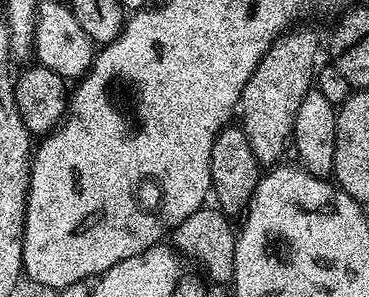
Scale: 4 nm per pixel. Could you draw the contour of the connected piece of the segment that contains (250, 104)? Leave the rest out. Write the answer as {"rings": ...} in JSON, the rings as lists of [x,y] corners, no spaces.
{"rings":[[[300,25],[285,31],[279,39],[272,42],[262,61],[258,61],[254,73],[250,73],[240,94],[238,123],[244,128],[250,149],[254,149],[257,164],[279,164],[283,160],[280,158],[283,157],[284,150],[289,150],[298,105],[302,105],[302,97],[306,97],[314,83],[315,63],[316,35]]]}

